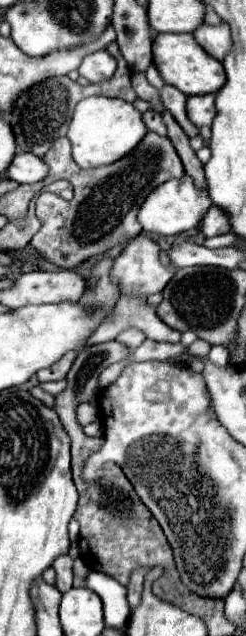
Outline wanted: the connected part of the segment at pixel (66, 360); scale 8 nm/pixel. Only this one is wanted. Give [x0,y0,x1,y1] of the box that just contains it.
[37,352,75,382]

